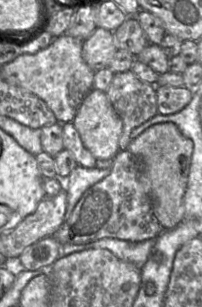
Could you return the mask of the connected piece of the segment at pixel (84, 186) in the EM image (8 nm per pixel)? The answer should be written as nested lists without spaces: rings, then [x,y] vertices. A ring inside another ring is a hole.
[[[77,165],[66,179],[64,179],[64,190],[67,195],[67,206],[64,221],[68,220],[80,200],[83,193],[95,183],[102,180],[111,173],[111,168],[98,169],[85,168]]]

